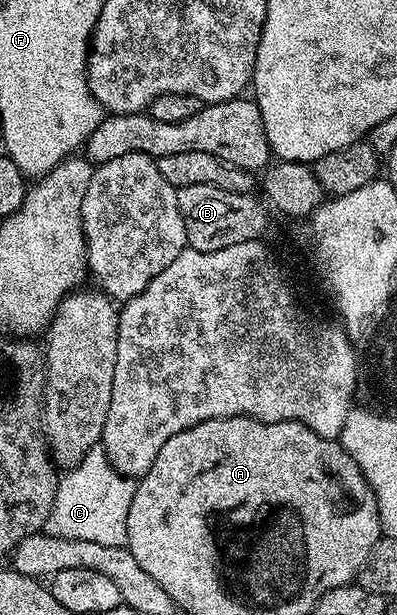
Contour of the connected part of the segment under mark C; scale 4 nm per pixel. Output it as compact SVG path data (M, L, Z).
M97 445L77 466L60 476L44 532L66 539L96 541L99 545L126 546L129 505L135 485L132 476L121 475L111 467L103 447Z

